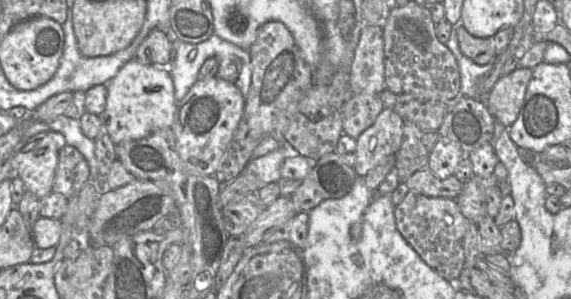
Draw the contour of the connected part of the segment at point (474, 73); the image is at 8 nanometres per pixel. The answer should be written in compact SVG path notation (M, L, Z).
M452 25L450 37L445 45L450 49L457 60L460 72L461 95L485 102L486 96L481 96L478 93L477 82L482 75L493 68L493 61L486 65L477 65L471 59L466 57L460 51L456 29L457 27Z

